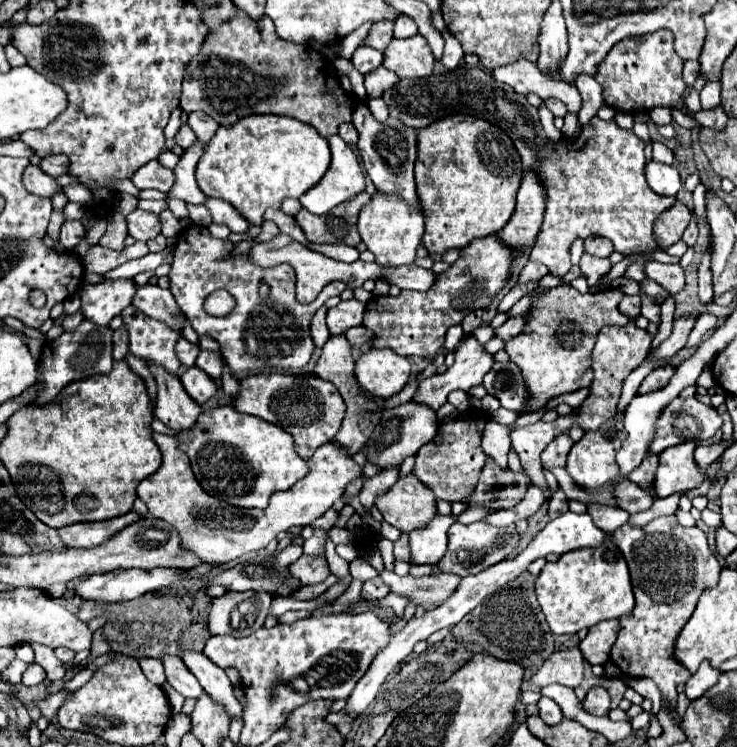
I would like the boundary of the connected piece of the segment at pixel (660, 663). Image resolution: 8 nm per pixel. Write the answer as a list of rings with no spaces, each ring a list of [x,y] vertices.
[[[675,515],[657,517],[653,523],[633,527],[629,523],[615,529],[613,543],[621,549],[635,593],[635,609],[619,619],[621,631],[611,649],[611,661],[629,677],[649,677],[669,701],[677,701],[677,685],[691,673],[671,657],[675,637],[693,615],[701,593],[719,583],[721,565],[709,549],[707,537],[699,527],[679,525]]]

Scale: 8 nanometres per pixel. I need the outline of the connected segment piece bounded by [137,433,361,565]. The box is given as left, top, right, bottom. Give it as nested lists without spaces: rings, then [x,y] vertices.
[[[153,433],[153,439],[161,449],[163,463],[157,473],[149,475],[139,483],[139,499],[147,505],[153,517],[163,519],[177,529],[183,549],[195,553],[201,563],[209,565],[225,565],[245,553],[267,547],[281,531],[309,525],[327,509],[331,509],[331,505],[339,497],[343,497],[347,483],[361,477],[361,467],[353,461],[353,457],[349,457],[337,445],[325,443],[307,461],[309,473],[291,489],[273,493],[267,509],[241,509],[225,505],[201,489],[191,471],[189,457],[177,449],[175,437]]]

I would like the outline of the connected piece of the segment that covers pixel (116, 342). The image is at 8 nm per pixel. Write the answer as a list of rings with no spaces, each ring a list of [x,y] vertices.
[[[119,327],[119,329],[113,333],[113,359],[115,359],[115,361],[125,359],[127,353],[129,353],[127,329],[125,329],[125,327]]]

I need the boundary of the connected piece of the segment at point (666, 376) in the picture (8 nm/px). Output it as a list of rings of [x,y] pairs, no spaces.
[[[671,365],[663,367],[663,369],[655,369],[653,373],[649,373],[649,375],[643,379],[643,383],[641,383],[641,387],[639,387],[639,393],[645,395],[645,393],[651,393],[651,391],[663,389],[663,387],[671,381],[673,373],[675,373],[675,367],[671,367]]]

